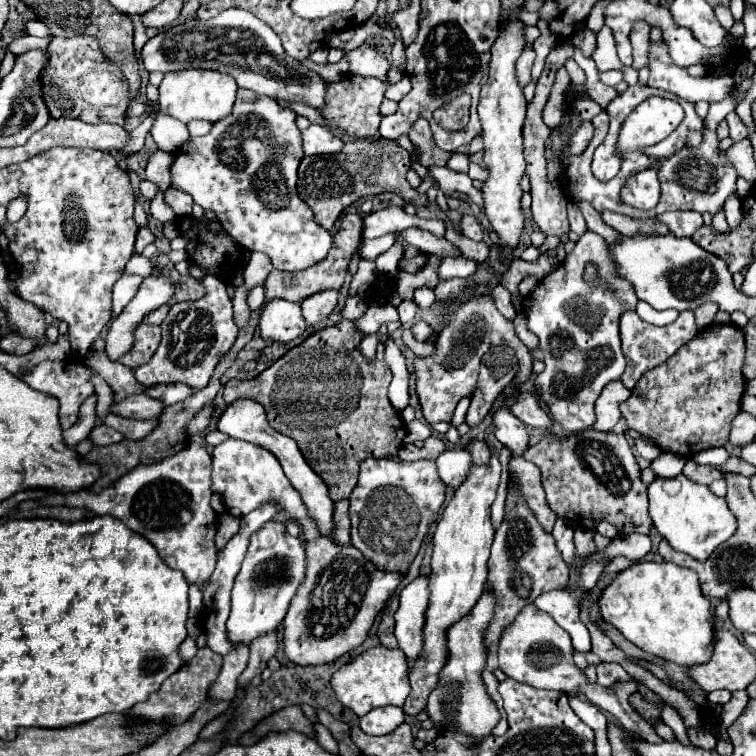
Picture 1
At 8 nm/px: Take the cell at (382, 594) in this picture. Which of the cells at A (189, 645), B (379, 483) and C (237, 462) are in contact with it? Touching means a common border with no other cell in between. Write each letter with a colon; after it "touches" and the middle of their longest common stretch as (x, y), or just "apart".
A: apart
B: touches (372, 562)
C: touches (312, 539)

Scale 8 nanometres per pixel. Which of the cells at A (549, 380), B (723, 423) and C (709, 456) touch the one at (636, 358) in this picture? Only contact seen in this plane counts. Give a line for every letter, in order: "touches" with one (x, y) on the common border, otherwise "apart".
A: touches (620, 342)
B: touches (665, 361)
C: apart

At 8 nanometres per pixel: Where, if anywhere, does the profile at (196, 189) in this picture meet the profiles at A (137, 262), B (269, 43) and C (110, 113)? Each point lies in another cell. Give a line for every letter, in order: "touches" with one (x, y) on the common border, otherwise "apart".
A: apart
B: touches (256, 92)
C: apart

